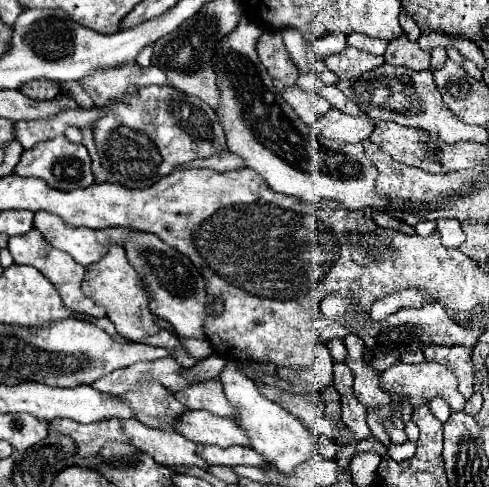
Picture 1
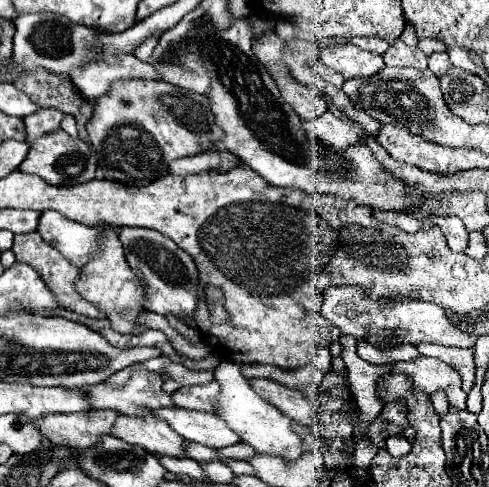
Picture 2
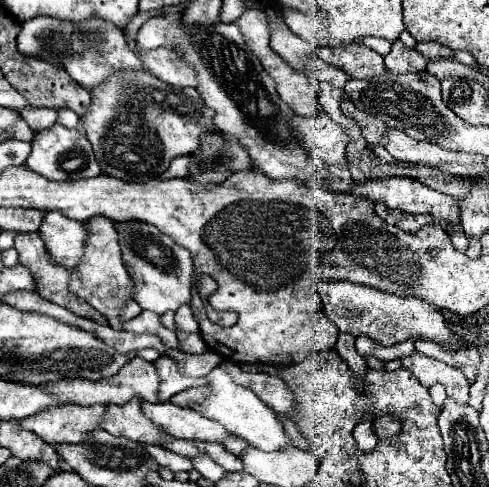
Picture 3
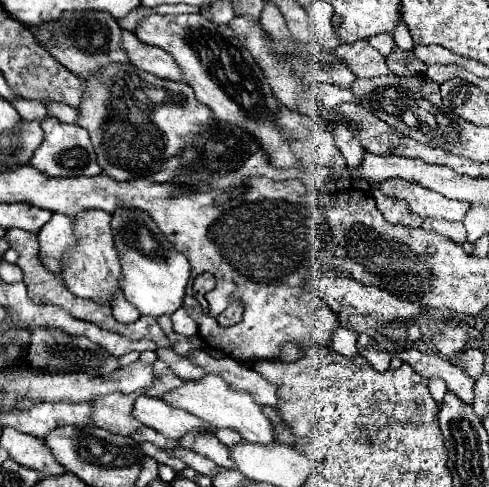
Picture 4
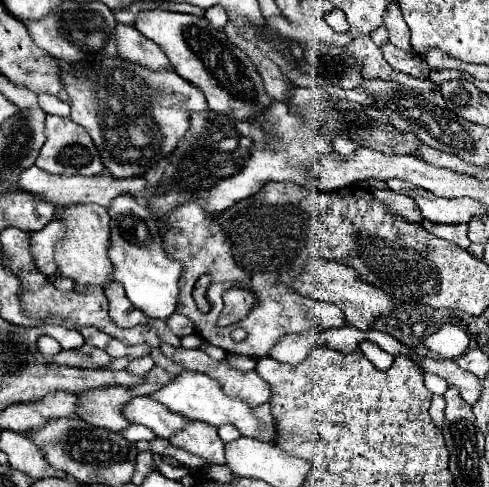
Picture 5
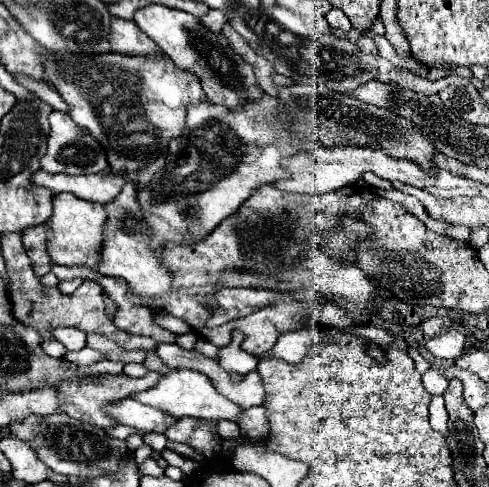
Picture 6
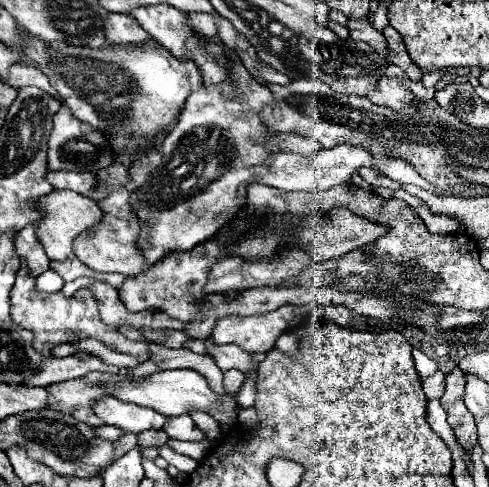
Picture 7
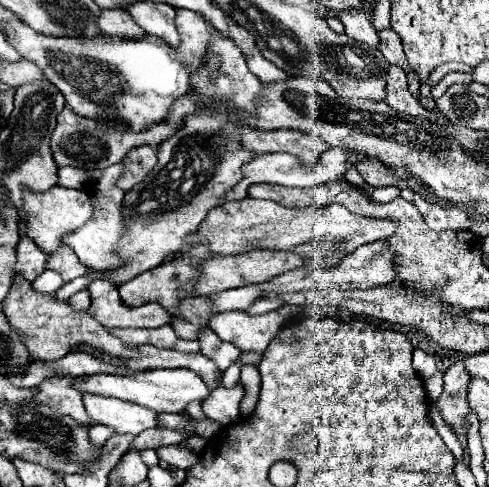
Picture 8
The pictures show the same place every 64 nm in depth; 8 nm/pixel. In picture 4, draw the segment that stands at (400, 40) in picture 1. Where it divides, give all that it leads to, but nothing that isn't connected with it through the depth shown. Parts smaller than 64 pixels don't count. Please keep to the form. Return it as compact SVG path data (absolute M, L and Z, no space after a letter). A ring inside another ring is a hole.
M396 46L396 50L386 58L386 62L388 62L388 68L394 72L394 74L398 74L398 76L406 76L406 68L408 68L408 62L406 62L406 58L410 56L410 52L408 50L400 50L398 46Z

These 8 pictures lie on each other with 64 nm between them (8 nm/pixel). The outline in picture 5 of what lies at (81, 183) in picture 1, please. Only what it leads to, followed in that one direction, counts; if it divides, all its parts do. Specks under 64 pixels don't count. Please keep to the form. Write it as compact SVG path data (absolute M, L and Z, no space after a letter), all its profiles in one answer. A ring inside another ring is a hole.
M46 116L44 124L46 124L46 142L36 158L38 168L42 168L48 174L66 174L66 176L70 174L90 176L90 174L100 174L104 170L100 154L84 128L60 116Z

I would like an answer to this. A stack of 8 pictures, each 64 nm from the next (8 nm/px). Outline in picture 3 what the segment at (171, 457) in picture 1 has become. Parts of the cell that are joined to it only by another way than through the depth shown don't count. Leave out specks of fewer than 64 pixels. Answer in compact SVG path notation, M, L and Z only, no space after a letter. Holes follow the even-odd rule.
M132 400L126 406L108 406L102 428L114 436L124 436L134 442L162 446L168 438L172 438L164 428L154 426L144 412L138 408L138 400Z

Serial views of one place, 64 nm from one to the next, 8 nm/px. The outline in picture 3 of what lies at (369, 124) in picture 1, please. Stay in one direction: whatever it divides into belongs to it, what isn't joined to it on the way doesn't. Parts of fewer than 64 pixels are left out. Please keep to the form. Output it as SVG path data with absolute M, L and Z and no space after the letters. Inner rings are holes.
M326 112L318 118L294 116L292 122L294 132L302 138L308 152L328 166L342 166L346 162L346 146L350 136L342 124L336 124Z

